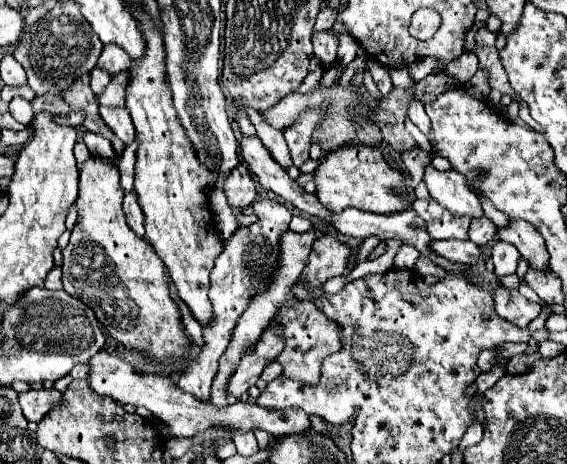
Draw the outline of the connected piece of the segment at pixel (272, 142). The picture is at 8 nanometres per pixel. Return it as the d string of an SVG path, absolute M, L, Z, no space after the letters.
M237 107L237 109L247 111L251 123L253 123L255 129L257 129L259 139L263 141L263 145L267 147L267 151L271 153L271 157L273 157L283 169L289 169L293 163L291 163L291 155L289 155L289 151L287 151L287 143L285 143L285 139L283 139L283 133L277 131L277 129L273 129L271 125L267 125L267 123L261 119L259 111L255 111L255 109L245 109L245 107Z

